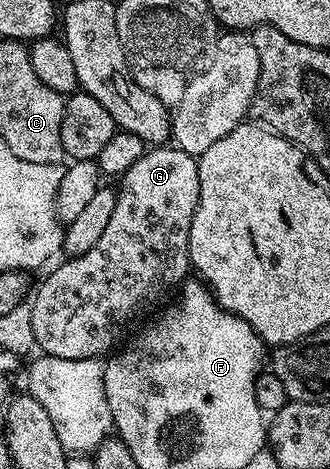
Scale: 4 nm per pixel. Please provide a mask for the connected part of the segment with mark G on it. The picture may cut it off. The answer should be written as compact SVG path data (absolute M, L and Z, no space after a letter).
M154 146L136 162L132 162L132 166L128 166L128 170L122 173L120 177L120 183L122 183L122 189L120 187L117 189L116 206L112 210L112 218L108 218L108 227L105 228L104 234L100 234L100 242L96 242L96 246L92 250L88 250L88 254L63 259L63 264L39 288L37 285L36 291L33 293L32 301L34 300L34 304L29 305L29 310L32 314L32 334L34 335L35 345L39 349L42 348L41 351L47 356L55 356L56 358L92 358L93 360L105 357L115 347L115 345L113 346L114 340L120 339L122 331L137 318L138 311L142 307L156 307L155 309L157 309L163 303L161 300L170 291L173 293L187 279L188 273L191 271L188 238L190 237L194 211L200 198L200 174L198 173L197 159L177 146Z

